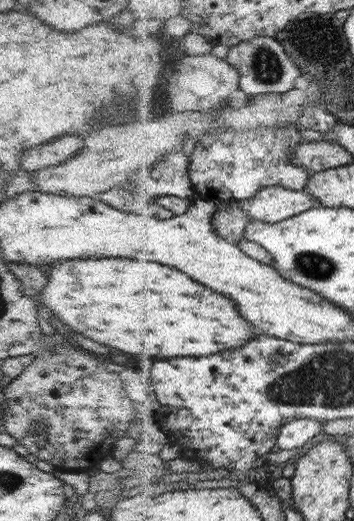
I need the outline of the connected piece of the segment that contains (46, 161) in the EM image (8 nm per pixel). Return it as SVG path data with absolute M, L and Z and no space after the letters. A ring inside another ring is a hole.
M60 136L54 142L42 144L42 146L34 146L24 150L22 160L20 160L20 167L29 173L38 171L42 167L52 167L64 161L68 161L78 150L84 147L84 140L80 140L78 136Z

